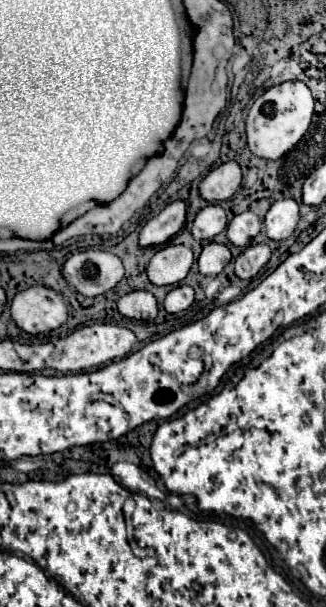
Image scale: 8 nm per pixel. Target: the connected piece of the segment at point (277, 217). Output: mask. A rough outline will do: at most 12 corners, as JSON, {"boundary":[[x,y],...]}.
{"boundary":[[295,200],[275,202],[267,216],[267,238],[287,240],[299,222]]}

